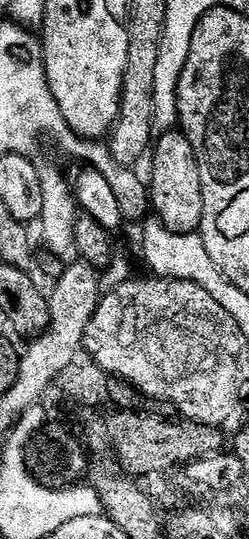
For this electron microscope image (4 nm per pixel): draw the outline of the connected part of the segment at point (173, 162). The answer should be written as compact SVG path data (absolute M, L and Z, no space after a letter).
M173 129L163 132L155 140L150 151L152 159L152 179L150 178L150 207L155 218L170 233L183 235L197 234L202 225L204 198L202 197L202 177L198 161L194 157L194 145L185 137L183 131Z

